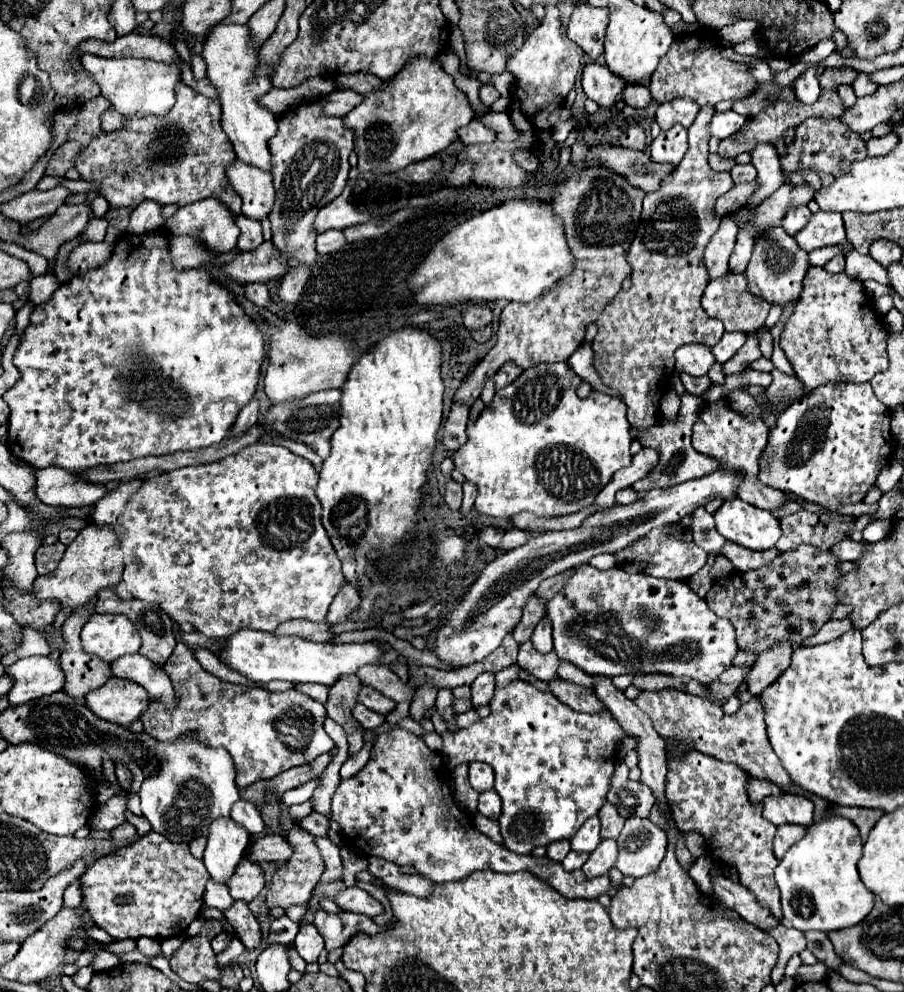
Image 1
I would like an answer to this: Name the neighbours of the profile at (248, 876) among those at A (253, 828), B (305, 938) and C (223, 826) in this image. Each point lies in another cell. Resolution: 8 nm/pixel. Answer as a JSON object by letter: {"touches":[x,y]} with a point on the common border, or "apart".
{"A":"apart","B":"apart","C":{"touches":[234,871]}}

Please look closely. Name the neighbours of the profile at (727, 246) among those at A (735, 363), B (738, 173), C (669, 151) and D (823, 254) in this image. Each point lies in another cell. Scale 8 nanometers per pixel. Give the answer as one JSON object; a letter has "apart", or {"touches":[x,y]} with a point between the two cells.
{"A":"apart","B":"apart","C":"apart","D":"apart"}

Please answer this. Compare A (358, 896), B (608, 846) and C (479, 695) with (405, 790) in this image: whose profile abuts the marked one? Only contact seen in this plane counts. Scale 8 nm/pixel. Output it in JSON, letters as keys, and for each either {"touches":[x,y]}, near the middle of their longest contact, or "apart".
{"A":"apart","B":{"touches":[592,877]},"C":"apart"}

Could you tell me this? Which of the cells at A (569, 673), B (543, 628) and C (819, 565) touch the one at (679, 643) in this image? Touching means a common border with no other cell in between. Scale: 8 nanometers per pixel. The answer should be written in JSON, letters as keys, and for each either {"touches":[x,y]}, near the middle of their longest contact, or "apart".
{"A":{"touches":[577,667]},"B":{"touches":[551,632]},"C":{"touches":[725,619]}}

